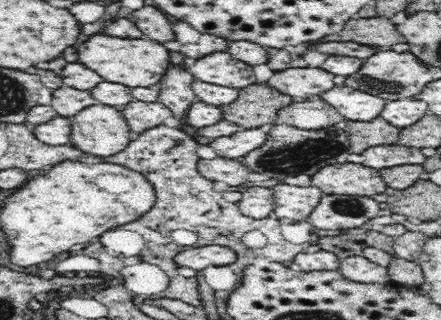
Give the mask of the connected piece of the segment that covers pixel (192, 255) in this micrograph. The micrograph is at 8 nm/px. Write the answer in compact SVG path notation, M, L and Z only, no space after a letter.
M223 245L186 247L174 257L174 262L179 267L189 267L196 271L206 269L210 265L215 265L216 267L220 267L220 265L229 266L234 261L236 261L236 252L232 248Z

